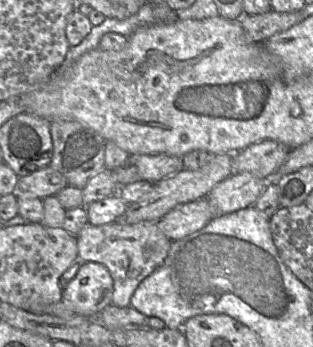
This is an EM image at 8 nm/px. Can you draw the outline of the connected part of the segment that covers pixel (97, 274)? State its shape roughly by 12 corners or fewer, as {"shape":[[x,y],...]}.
{"shape":[[83,262],[62,302],[86,317],[112,304],[114,281],[96,262]]}

